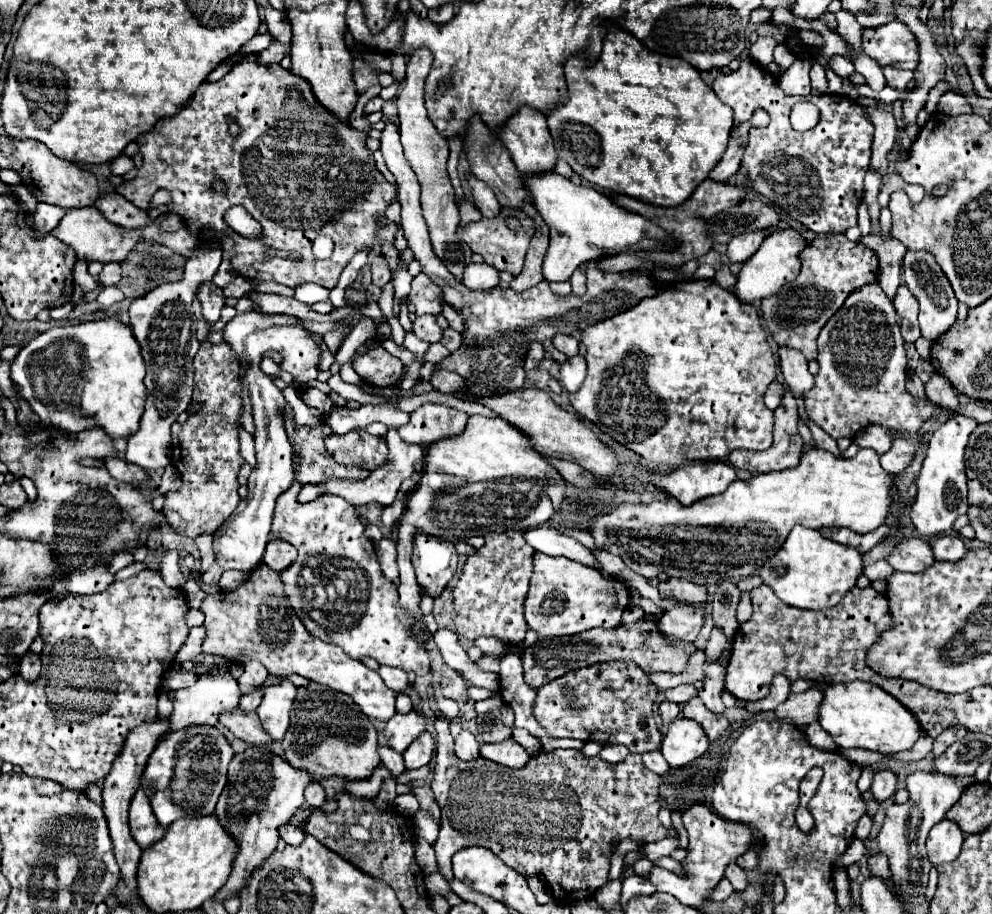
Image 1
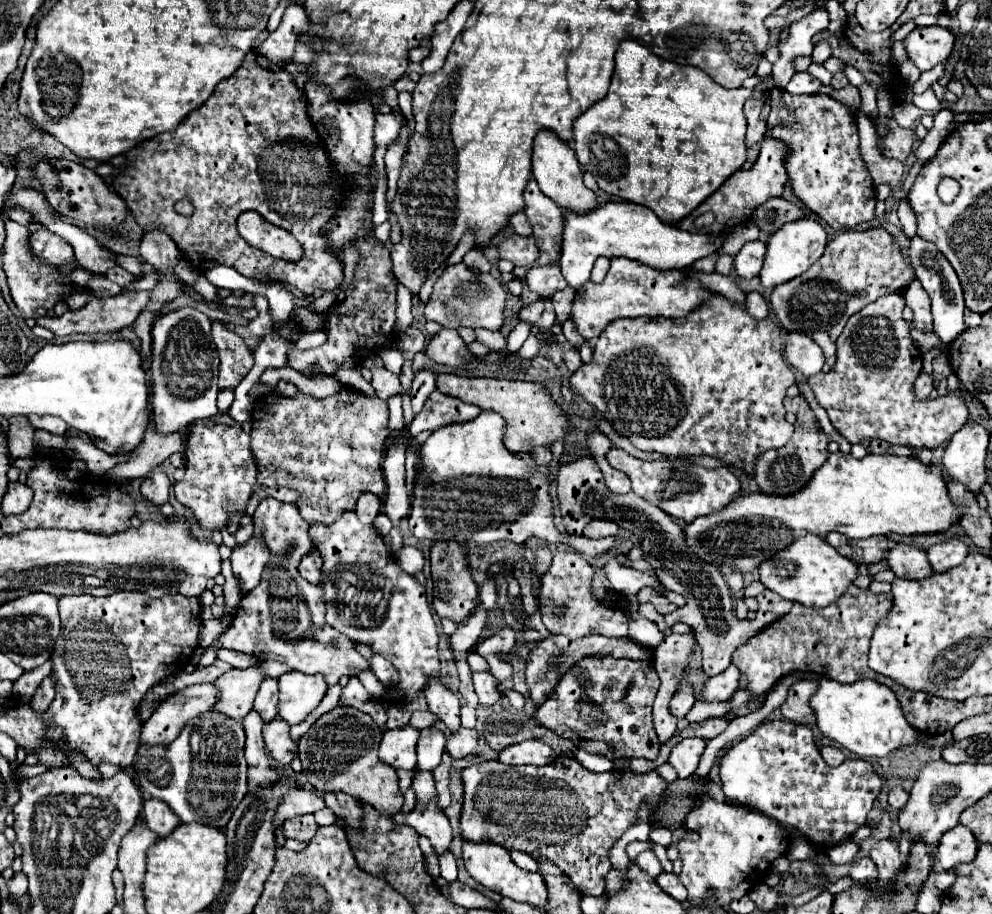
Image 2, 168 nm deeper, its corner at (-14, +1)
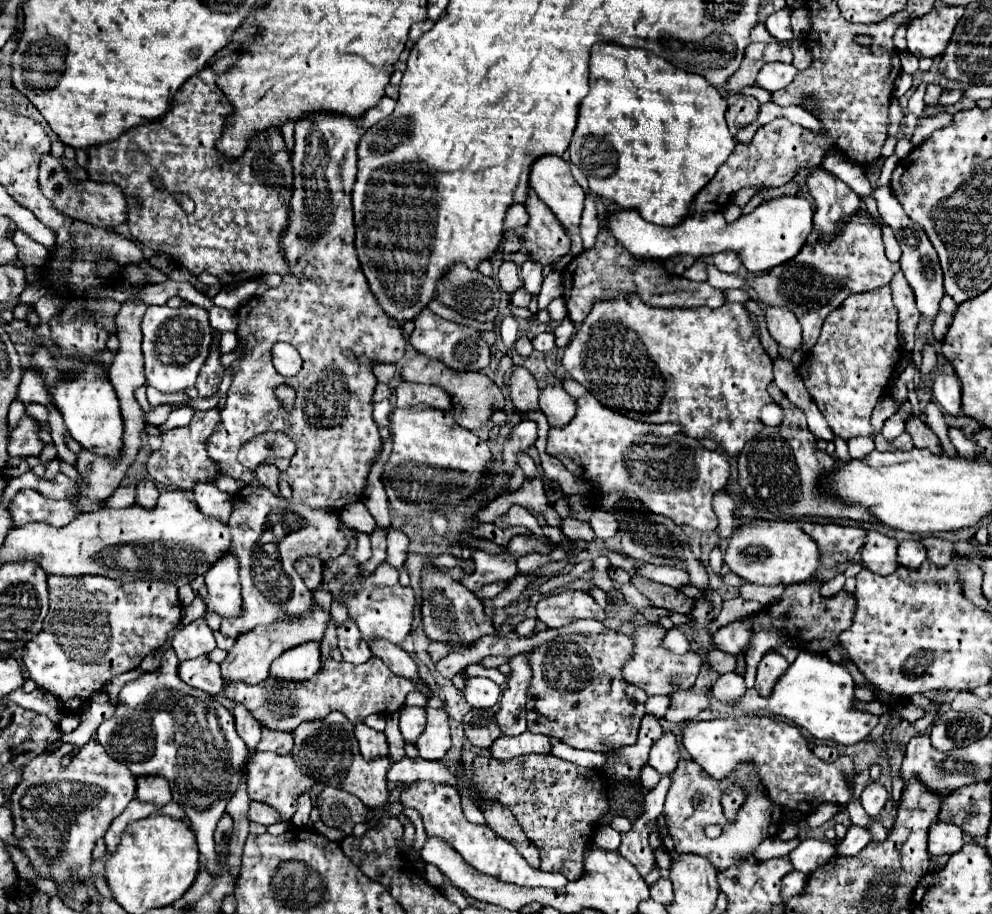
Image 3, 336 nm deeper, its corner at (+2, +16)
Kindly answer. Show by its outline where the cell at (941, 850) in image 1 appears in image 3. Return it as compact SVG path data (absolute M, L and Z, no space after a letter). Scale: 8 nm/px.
M934 822L930 826L928 834L928 852L932 856L942 856L942 854L956 854L964 846L964 832L956 828L956 824L944 824L944 822Z

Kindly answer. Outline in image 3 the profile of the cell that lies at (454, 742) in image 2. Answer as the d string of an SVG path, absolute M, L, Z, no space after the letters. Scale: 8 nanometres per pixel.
M426 708L428 724L416 740L418 756L424 760L440 760L450 750L450 726L446 710Z

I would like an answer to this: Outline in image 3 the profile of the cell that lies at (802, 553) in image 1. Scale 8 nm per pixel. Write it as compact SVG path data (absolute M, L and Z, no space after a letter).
M758 520L736 528L724 552L724 564L742 580L762 586L800 584L820 566L820 554L814 540L804 534L796 522Z

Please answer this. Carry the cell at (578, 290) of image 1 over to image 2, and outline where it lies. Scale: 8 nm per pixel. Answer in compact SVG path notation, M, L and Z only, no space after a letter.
M600 257L596 263L594 263L594 269L592 269L592 283L600 283L604 277L606 277L606 271L610 267L610 261L606 257Z

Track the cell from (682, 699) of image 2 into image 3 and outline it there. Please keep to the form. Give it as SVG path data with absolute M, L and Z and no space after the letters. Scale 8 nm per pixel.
M640 626L634 630L634 650L628 664L622 668L622 676L626 682L642 688L648 696L654 694L674 694L678 690L688 690L696 682L698 670L702 666L702 656L696 652L688 652L684 656L676 656L662 646L666 630L662 626Z

